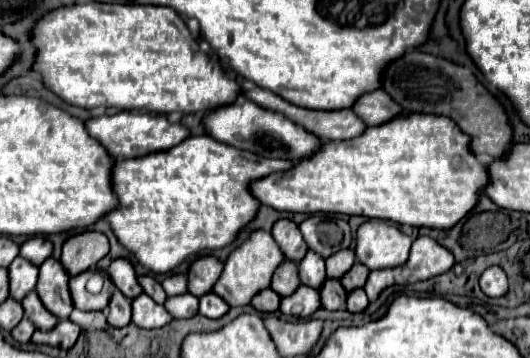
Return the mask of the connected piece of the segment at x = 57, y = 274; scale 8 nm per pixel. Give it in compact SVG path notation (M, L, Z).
M48 258L40 266L40 280L38 280L36 292L44 302L44 306L60 320L66 320L74 310L72 296L68 292L68 274L64 272L64 266L60 264L60 260Z

